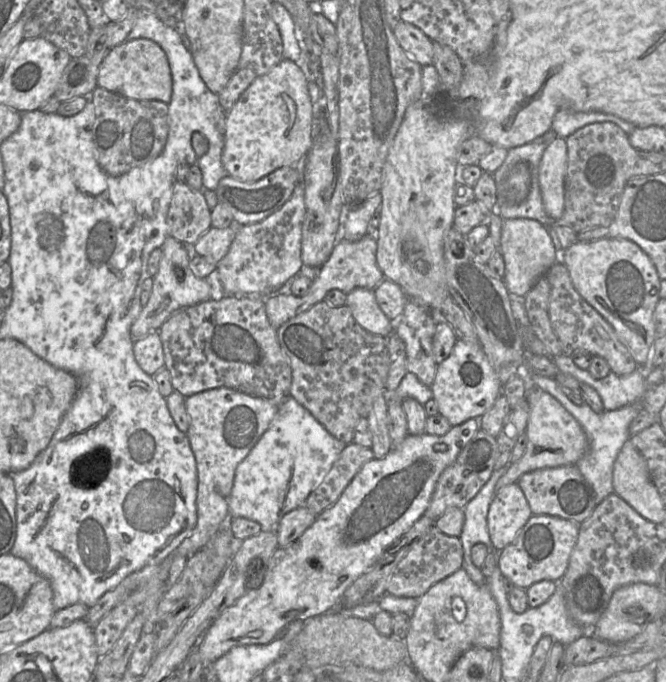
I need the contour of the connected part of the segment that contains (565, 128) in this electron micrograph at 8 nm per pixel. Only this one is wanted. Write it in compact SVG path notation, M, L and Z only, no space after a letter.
M568 108L559 109L552 122L552 130L558 137L567 138L587 124L610 121L617 124L625 133L630 134L636 128L632 123L604 112L577 112Z

